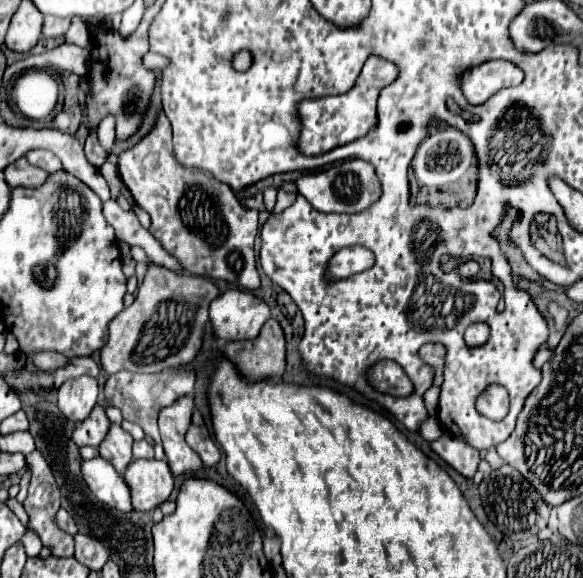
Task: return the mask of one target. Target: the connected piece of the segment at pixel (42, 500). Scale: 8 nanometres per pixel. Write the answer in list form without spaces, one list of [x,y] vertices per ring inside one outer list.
[[[36,448],[34,452],[26,456],[26,466],[29,467],[32,475],[30,489],[28,489],[26,501],[24,501],[24,509],[30,515],[28,527],[38,533],[43,546],[54,547],[52,555],[56,555],[56,557],[74,557],[73,536],[61,531],[54,523],[54,515],[60,509],[60,493],[58,493],[58,487],[56,487],[56,481],[54,481],[54,475],[52,475],[50,467],[48,467],[48,462]]]

